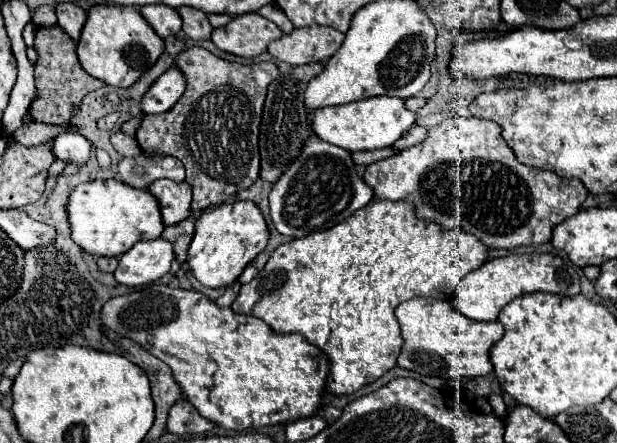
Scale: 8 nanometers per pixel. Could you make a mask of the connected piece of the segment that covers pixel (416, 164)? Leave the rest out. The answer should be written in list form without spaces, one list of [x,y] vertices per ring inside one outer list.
[[[455,117],[427,131],[425,141],[389,159],[371,163],[365,171],[365,183],[373,187],[375,199],[411,201],[417,217],[439,223],[443,229],[463,229],[477,235],[489,249],[515,249],[521,245],[541,245],[551,241],[551,231],[567,217],[575,215],[587,199],[587,189],[579,179],[563,179],[551,171],[519,163],[507,143],[501,139],[501,127],[477,117]]]

